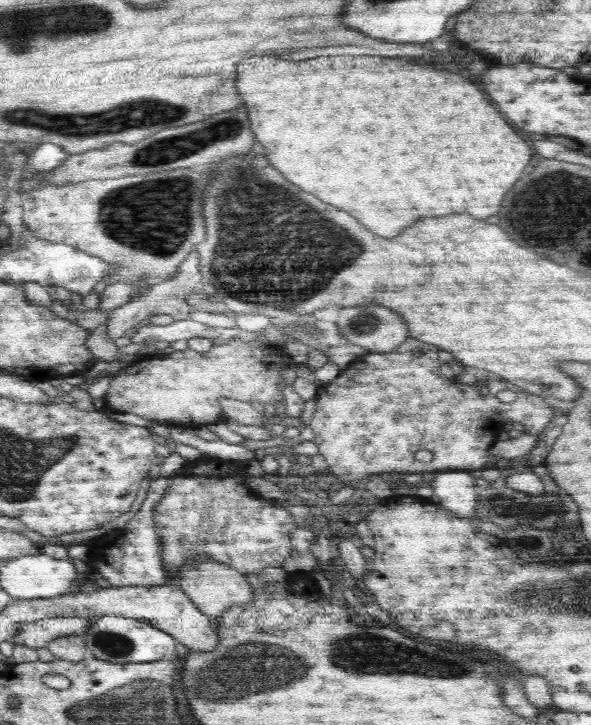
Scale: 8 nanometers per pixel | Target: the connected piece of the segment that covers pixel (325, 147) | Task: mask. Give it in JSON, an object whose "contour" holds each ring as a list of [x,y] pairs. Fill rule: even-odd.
{"contour":[[[256,56],[256,58],[248,58],[248,60],[240,62],[240,66],[238,66],[238,80],[236,80],[235,86],[238,87],[238,96],[249,115],[252,132],[256,134],[256,140],[258,140],[258,142],[264,146],[264,150],[266,150],[268,162],[270,162],[288,182],[296,184],[298,188],[302,188],[302,190],[308,192],[308,194],[314,194],[316,198],[320,198],[322,202],[326,202],[326,204],[330,204],[330,206],[336,206],[336,208],[340,208],[340,210],[346,210],[346,212],[348,212],[350,216],[354,216],[360,224],[364,224],[370,232],[374,232],[374,234],[378,234],[378,236],[382,236],[382,238],[396,238],[396,234],[400,234],[406,226],[412,226],[414,222],[418,222],[416,218],[426,218],[426,216],[450,216],[450,214],[468,212],[468,214],[472,214],[472,216],[478,218],[478,220],[486,220],[488,216],[498,214],[498,212],[502,210],[502,200],[504,200],[506,192],[522,178],[524,168],[526,168],[528,162],[532,160],[532,154],[535,154],[533,150],[530,150],[532,146],[525,135],[518,131],[514,132],[514,130],[517,129],[513,126],[512,128],[508,126],[508,122],[506,122],[502,113],[494,110],[494,106],[486,100],[486,96],[484,96],[474,84],[466,82],[462,76],[446,74],[446,72],[442,72],[442,70],[434,70],[434,68],[428,68],[428,66],[420,66],[420,68],[408,66],[408,64],[404,64],[400,58],[380,58],[380,56],[332,56],[332,58],[314,58],[314,60],[304,60],[304,62],[284,62],[284,60],[276,60],[276,58],[270,58],[270,56]]]}

